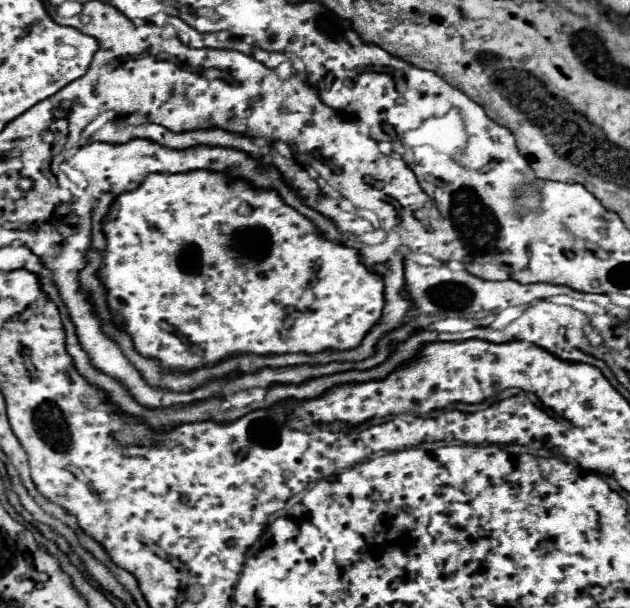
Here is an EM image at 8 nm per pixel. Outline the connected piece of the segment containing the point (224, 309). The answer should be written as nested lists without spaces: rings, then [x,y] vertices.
[[[187,172],[187,174],[149,174],[145,178],[145,182],[133,190],[133,192],[125,192],[121,194],[115,204],[111,206],[109,214],[105,216],[103,220],[103,232],[107,236],[107,258],[105,258],[105,268],[101,270],[101,280],[103,284],[109,288],[109,308],[111,308],[111,314],[113,314],[113,320],[117,324],[121,324],[127,332],[141,332],[143,330],[143,322],[151,322],[151,324],[157,324],[161,320],[169,322],[177,334],[185,336],[189,344],[195,344],[199,350],[201,350],[201,356],[199,356],[199,364],[215,364],[219,362],[221,358],[229,356],[229,354],[237,354],[237,352],[253,352],[253,354],[283,354],[283,352],[319,352],[319,350],[327,350],[327,348],[335,348],[335,350],[347,350],[347,348],[355,348],[359,346],[359,342],[363,340],[363,336],[367,334],[367,330],[379,320],[381,316],[381,308],[383,308],[383,280],[377,276],[377,274],[371,274],[367,272],[367,268],[359,262],[359,252],[353,250],[353,248],[347,248],[343,244],[337,244],[337,242],[329,242],[325,238],[321,238],[317,232],[315,232],[315,226],[313,222],[309,222],[305,216],[301,216],[299,212],[295,212],[293,208],[289,208],[275,190],[251,190],[247,182],[243,182],[242,178],[237,180],[231,180],[223,174],[213,174],[213,172]]]

